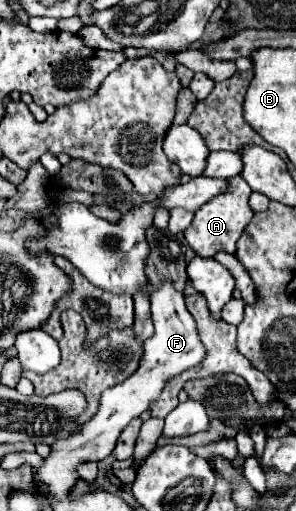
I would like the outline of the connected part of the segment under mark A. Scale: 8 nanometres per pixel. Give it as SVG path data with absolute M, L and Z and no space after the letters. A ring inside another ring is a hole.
M234 176L232 190L222 192L222 196L216 196L214 200L206 202L202 208L198 208L194 212L194 220L192 220L190 228L186 228L184 236L186 236L186 242L196 250L196 254L214 256L220 250L226 250L226 252L236 250L236 242L238 242L240 234L246 228L246 224L252 220L252 214L254 214L248 204L250 194L252 194L252 190L242 180L242 176Z

